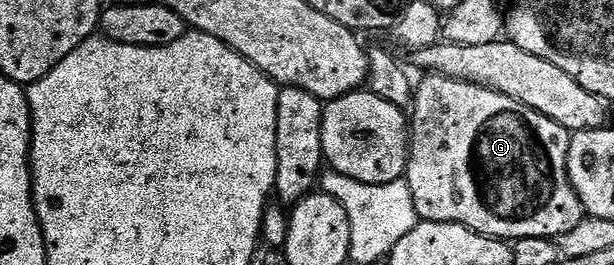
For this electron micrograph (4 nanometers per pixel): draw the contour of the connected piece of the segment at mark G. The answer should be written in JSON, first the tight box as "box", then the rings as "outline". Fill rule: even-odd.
{"box":[404,72,584,242],"outline":[[[432,72],[421,77],[423,80],[417,81],[416,87],[412,92],[412,109],[414,108],[414,116],[412,112],[412,123],[408,128],[408,155],[406,157],[406,170],[404,173],[404,179],[408,190],[412,194],[412,202],[416,206],[416,214],[419,221],[427,220],[428,222],[456,222],[457,224],[463,224],[468,226],[468,230],[472,230],[476,234],[484,234],[485,236],[493,236],[496,240],[504,240],[507,242],[513,242],[516,240],[523,240],[524,238],[557,238],[568,234],[568,230],[573,230],[574,227],[580,226],[580,222],[584,218],[582,205],[578,202],[578,195],[572,185],[570,185],[570,179],[568,178],[568,150],[570,149],[570,133],[564,126],[560,126],[560,122],[552,122],[552,118],[548,118],[544,114],[540,114],[536,110],[532,110],[528,106],[524,106],[524,102],[520,102],[516,98],[508,98],[508,94],[500,94],[496,90],[491,88],[481,88],[479,84],[469,84],[463,80],[449,80],[447,76],[441,76],[439,72]]]}

